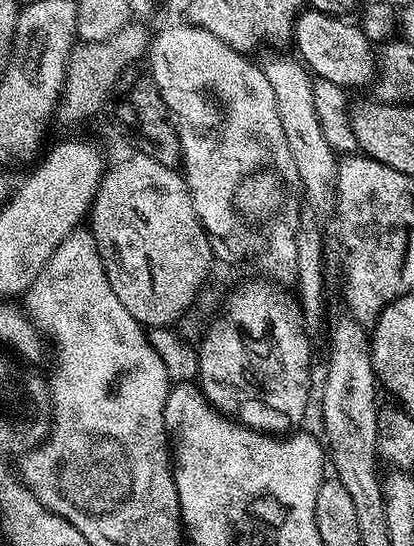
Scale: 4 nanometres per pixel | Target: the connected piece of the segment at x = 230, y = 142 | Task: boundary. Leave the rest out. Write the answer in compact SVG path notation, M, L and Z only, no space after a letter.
M182 21L182 23L165 23L162 25L158 31L154 30L152 32L151 38L149 40L149 50L147 52L147 64L149 63L149 68L147 68L148 74L153 80L153 84L159 89L159 93L163 97L163 101L167 105L167 109L173 115L173 123L177 127L177 136L181 142L181 167L183 168L183 178L185 181L185 188L189 191L189 196L191 197L191 205L195 205L195 213L199 217L199 221L203 225L203 229L207 233L209 238L209 244L213 250L214 260L220 261L221 259L225 263L246 263L251 270L257 271L258 276L264 277L269 281L281 281L277 279L289 279L292 280L296 273L296 231L299 225L300 211L303 206L303 188L301 186L301 178L299 177L299 169L295 169L295 160L291 158L291 148L287 146L287 136L283 133L283 121L279 121L279 109L275 105L275 92L271 90L271 81L267 81L264 70L260 66L257 67L252 63L250 56L248 54L231 49L231 45L227 45L223 41L219 41L219 37L215 37L213 33L207 33L207 29L202 27L196 27L195 24Z

